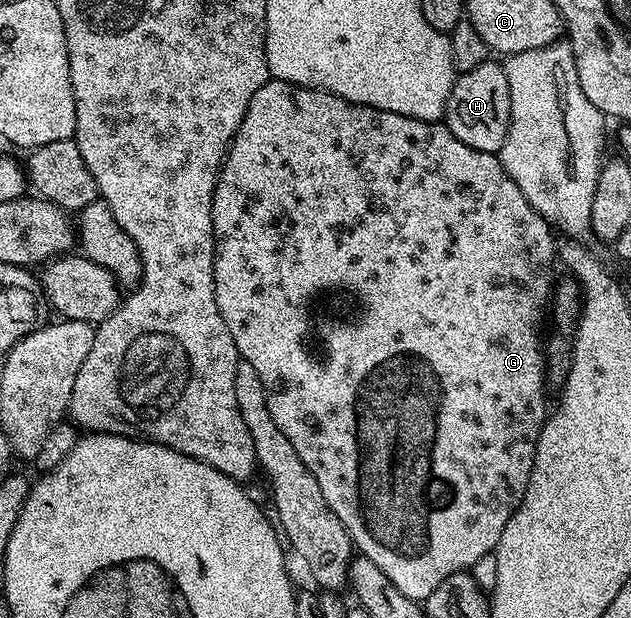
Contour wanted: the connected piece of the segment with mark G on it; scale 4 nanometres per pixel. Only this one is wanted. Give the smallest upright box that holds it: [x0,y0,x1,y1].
[213,79,557,601]

